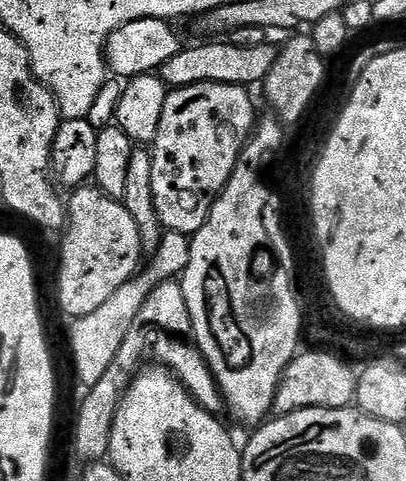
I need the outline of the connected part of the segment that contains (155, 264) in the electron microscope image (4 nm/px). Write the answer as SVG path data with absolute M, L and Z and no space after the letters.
M162 232L157 252L148 258L147 264L131 278L111 299L107 299L91 315L83 315L72 322L69 329L69 349L73 352L73 369L85 387L91 387L103 379L107 367L115 363L115 355L119 355L119 347L123 347L123 339L133 330L135 319L139 319L139 311L143 311L143 303L151 295L155 287L165 281L180 278L191 259L191 240L184 233Z

